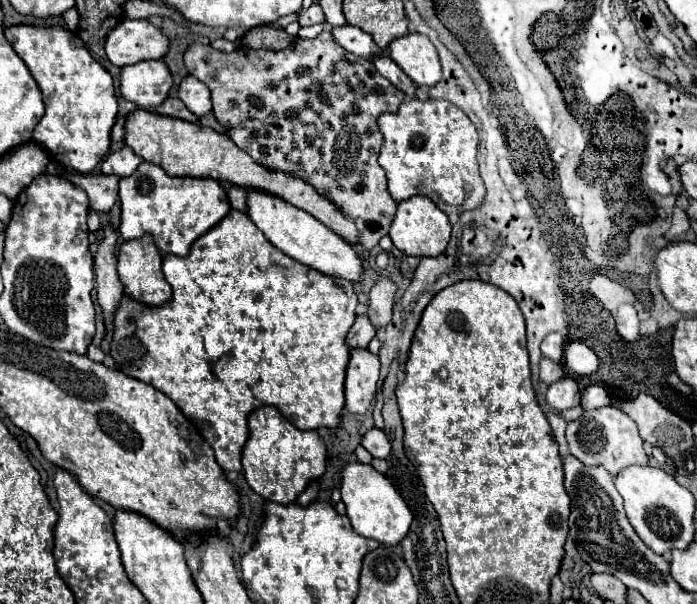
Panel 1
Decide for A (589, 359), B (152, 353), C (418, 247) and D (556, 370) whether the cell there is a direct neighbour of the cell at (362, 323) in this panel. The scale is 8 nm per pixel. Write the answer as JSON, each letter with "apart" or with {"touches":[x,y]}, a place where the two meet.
{"A":"apart","B":{"touches":[347,333]},"C":"apart","D":"apart"}

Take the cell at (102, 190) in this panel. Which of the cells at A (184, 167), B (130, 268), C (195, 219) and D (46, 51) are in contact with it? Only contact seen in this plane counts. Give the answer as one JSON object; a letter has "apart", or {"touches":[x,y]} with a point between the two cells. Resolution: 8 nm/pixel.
{"A":"apart","B":"apart","C":{"touches":[117,188]},"D":{"touches":[86,173]}}

